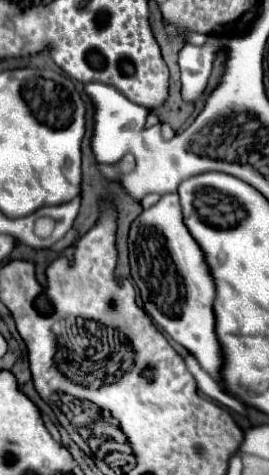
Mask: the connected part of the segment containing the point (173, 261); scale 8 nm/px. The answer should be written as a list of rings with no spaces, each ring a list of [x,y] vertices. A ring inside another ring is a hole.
[[[177,193],[163,195],[159,203],[145,209],[131,223],[129,261],[131,277],[141,291],[143,307],[153,319],[153,323],[167,331],[187,351],[191,351],[191,355],[199,359],[201,367],[221,383],[221,347],[215,337],[213,317],[215,285],[209,267],[203,259],[203,251],[199,249],[199,245],[183,223]]]

